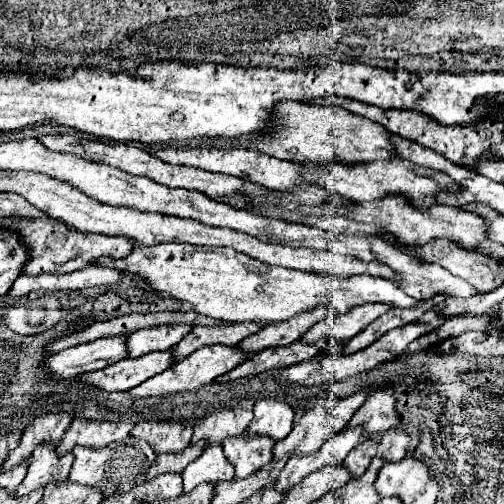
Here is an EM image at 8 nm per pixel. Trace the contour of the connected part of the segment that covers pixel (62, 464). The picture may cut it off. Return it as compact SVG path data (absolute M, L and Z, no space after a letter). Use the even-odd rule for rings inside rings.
M40 445L32 453L28 473L26 473L24 481L20 483L20 487L16 489L16 497L24 497L24 495L32 493L36 487L46 487L50 483L64 481L68 477L72 461L74 461L72 453L58 455L52 447Z

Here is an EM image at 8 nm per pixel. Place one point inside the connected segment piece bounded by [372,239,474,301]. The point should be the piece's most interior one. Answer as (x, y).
(422, 281)

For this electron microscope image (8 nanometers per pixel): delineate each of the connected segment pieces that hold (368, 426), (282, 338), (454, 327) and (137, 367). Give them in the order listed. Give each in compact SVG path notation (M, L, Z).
M378 389L372 391L366 399L366 403L354 413L346 429L352 429L360 425L364 429L366 437L372 437L372 433L384 433L384 429L396 427L398 417L396 417L396 399L392 395L392 389Z
M312 309L308 313L302 313L300 317L294 317L292 321L266 325L266 327L262 327L262 331L240 341L238 349L242 349L246 355L254 355L268 347L278 347L278 345L284 347L284 345L300 339L314 323L318 323L326 315L328 315L328 309Z
M460 315L460 317L452 317L443 325L426 335L420 337L420 347L428 349L434 343L442 343L450 337L459 336L468 331L488 331L488 323L490 323L492 315Z
M156 351L156 353L148 353L146 357L124 359L124 361L112 363L100 371L76 375L76 381L94 385L96 389L102 389L106 393L126 391L126 389L132 389L132 387L140 385L142 381L162 373L170 365L172 365L172 353Z

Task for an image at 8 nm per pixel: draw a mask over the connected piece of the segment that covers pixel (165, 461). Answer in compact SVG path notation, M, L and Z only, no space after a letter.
M204 441L186 447L182 453L158 455L148 471L148 481L152 481L152 477L158 477L160 473L182 473L186 465L190 465L192 461L196 461L196 457L200 457L202 451L204 451Z

